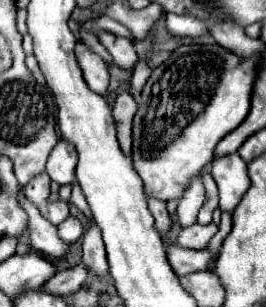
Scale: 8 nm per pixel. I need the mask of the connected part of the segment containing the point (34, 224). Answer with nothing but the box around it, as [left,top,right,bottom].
[19,194,69,260]

